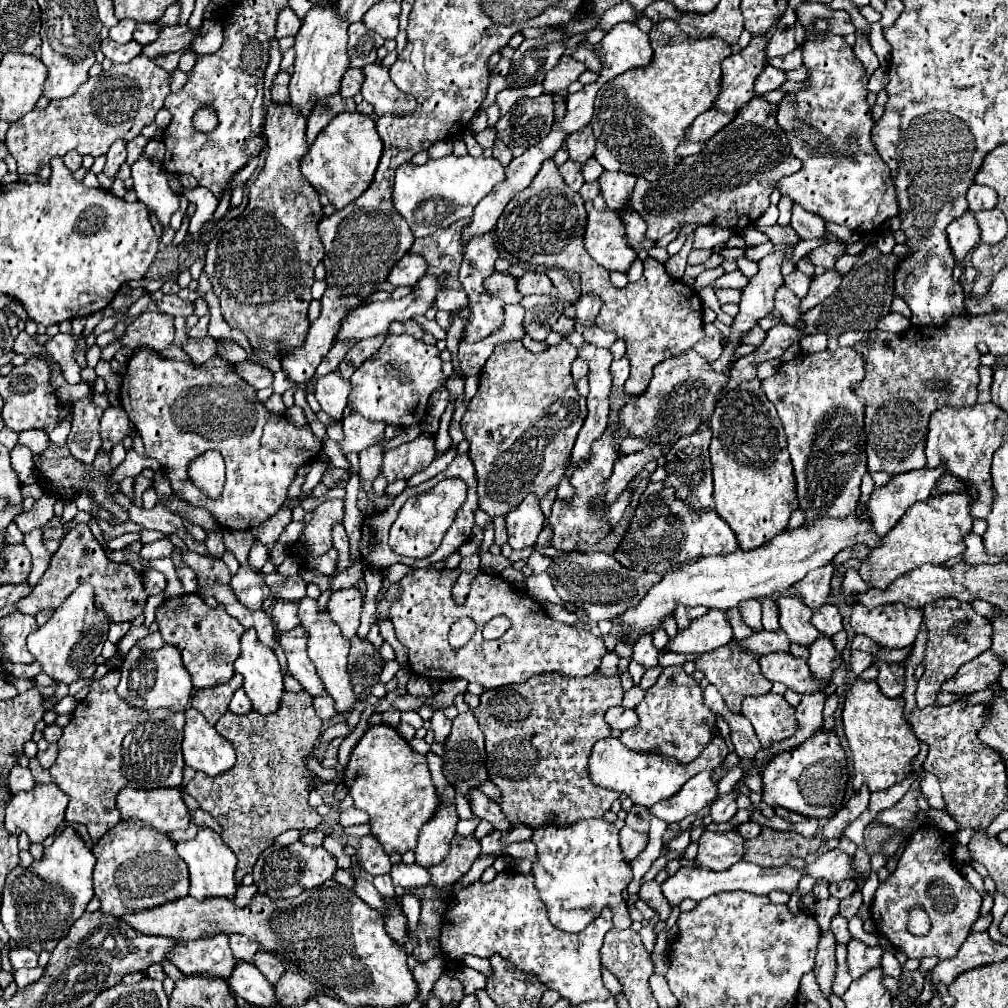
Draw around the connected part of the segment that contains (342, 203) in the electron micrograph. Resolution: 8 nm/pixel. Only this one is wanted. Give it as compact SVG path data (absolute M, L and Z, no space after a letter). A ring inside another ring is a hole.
M343 112L335 116L331 124L317 136L305 160L301 160L301 172L319 194L327 194L329 202L341 210L359 198L373 182L373 174L381 158L381 148L383 144L373 118L359 112Z

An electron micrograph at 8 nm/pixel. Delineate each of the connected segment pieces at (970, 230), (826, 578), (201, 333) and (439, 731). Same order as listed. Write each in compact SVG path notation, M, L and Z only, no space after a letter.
M973 212L963 214L959 220L953 220L947 226L947 240L951 244L951 250L957 262L961 262L981 242L979 226L975 224Z
M833 564L817 568L815 572L809 572L803 580L799 580L799 584L795 584L795 588L801 592L803 602L815 610L825 604L831 592L831 586L829 586L831 578L833 578Z
M209 314L203 316L203 318L199 318L199 324L193 326L193 328L187 332L187 336L189 336L189 338L205 338L205 336L207 336L207 324L209 324Z
M435 710L433 718L431 718L431 728L435 732L435 740L443 746L445 740L447 740L447 736L451 734L451 720L445 718L443 710Z

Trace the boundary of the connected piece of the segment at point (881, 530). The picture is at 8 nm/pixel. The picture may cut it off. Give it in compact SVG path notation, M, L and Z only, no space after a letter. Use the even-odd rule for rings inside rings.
M945 464L937 468L911 470L907 474L893 476L893 480L887 486L877 486L867 500L873 524L877 528L875 532L879 536L885 536L911 504L927 500L931 496L933 486L943 474Z

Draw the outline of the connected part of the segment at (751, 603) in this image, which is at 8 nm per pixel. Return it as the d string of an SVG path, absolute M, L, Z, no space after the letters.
M750 599L738 605L743 621L754 631L759 632L762 626L762 606L758 600Z

